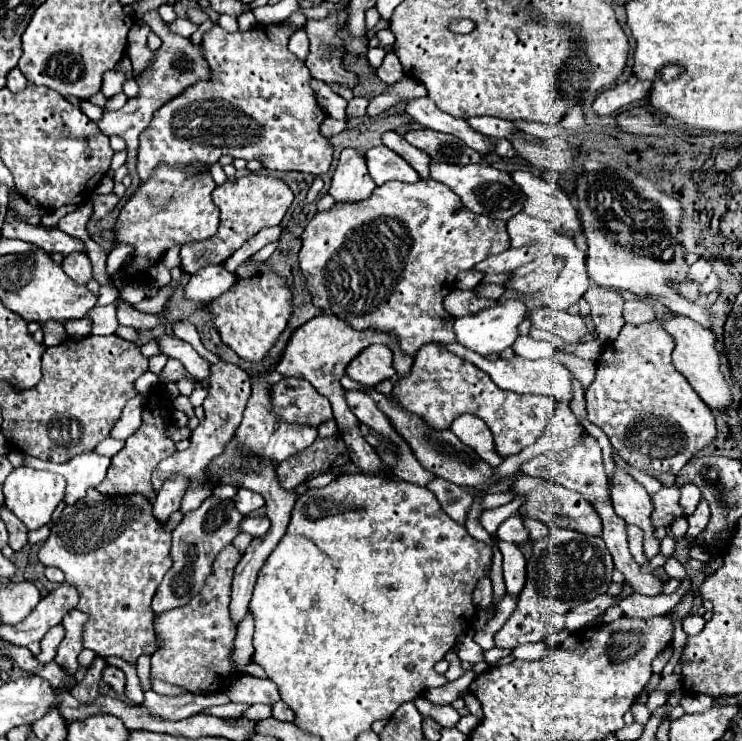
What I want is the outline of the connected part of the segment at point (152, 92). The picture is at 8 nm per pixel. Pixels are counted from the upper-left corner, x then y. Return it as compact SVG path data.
M157 10L146 12L142 19L146 22L152 32L162 40L162 46L154 52L154 60L150 62L150 66L146 70L142 70L134 80L140 88L136 98L128 98L126 106L116 110L116 112L104 112L102 120L98 122L98 128L106 134L106 136L120 136L126 142L126 152L128 152L128 176L132 176L136 172L136 164L138 164L138 146L140 146L140 132L150 124L152 114L162 108L166 102L170 102L172 98L176 98L178 94L182 94L186 88L202 82L202 80L210 80L210 66L204 58L204 50L202 44L192 44L190 38L178 36L178 34L171 33L166 23L161 19Z

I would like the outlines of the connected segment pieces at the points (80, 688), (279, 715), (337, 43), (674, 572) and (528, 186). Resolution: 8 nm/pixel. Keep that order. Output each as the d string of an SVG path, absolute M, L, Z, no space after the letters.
M96 658L96 662L92 662L92 666L90 666L90 670L86 672L86 676L84 676L84 680L82 682L78 682L72 690L70 690L70 694L76 698L76 700L80 700L82 704L90 704L90 702L94 702L98 696L100 696L100 684L102 684L102 672L104 672L104 668L108 666L108 662L104 660L104 658Z
M276 702L276 704L272 704L272 718L292 722L294 720L294 714L292 714L292 710L284 702Z
M338 14L328 20L308 20L306 34L310 38L310 54L306 58L306 66L316 80L324 82L342 82L346 86L356 84L356 76L342 70L342 40L336 36L336 26L344 24L346 16Z
M668 558L668 562L664 564L664 570L666 570L666 574L670 578L676 578L676 580L684 580L686 578L686 568L676 558Z
M516 170L510 174L514 182L522 188L528 202L524 204L524 214L538 218L554 218L554 228L562 234L578 232L580 220L570 198L552 182L526 170Z

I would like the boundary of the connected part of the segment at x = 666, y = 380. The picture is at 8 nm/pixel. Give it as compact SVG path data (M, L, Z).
M658 320L646 322L642 326L626 324L620 336L602 350L596 362L596 376L586 390L588 420L602 428L618 456L640 472L652 470L678 474L682 466L686 466L686 462L696 456L698 450L708 446L716 436L716 422L710 406L698 398L686 378L682 378L682 374L678 374L678 370L672 366L672 344L674 342L670 340L670 334L662 330Z

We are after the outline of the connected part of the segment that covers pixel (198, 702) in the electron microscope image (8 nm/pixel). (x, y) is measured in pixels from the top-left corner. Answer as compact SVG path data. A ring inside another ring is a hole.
M152 690L144 693L144 702L140 708L146 708L152 716L158 716L162 720L184 720L200 710L214 706L214 704L228 704L228 696L224 692L212 692L206 696L198 694L184 694L184 696L160 696Z

